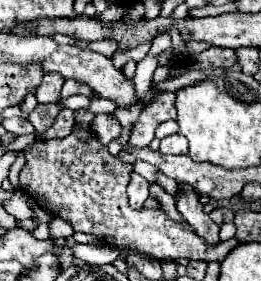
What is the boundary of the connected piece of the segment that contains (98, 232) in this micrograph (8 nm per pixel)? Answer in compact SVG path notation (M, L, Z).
M74 126L72 134L68 134L62 140L38 138L24 148L24 156L26 156L26 166L20 172L20 190L26 192L28 196L32 196L40 208L70 222L74 232L92 234L100 242L104 242L112 248L130 248L134 252L152 256L156 260L188 258L188 260L204 260L204 262L212 262L212 260L222 262L226 258L226 254L240 244L236 238L232 238L232 240L210 246L188 224L178 224L172 218L168 218L168 214L164 210L132 210L128 204L128 194L126 194L126 186L128 186L130 174L132 174L132 164L122 162L120 156L112 156L108 152L108 148L94 136L94 132L90 128Z

